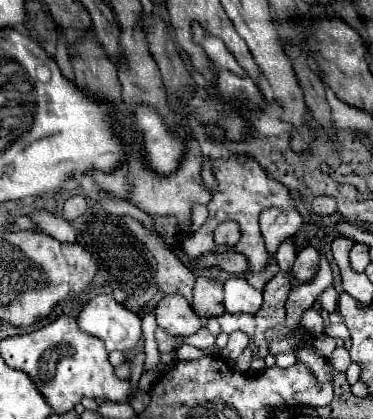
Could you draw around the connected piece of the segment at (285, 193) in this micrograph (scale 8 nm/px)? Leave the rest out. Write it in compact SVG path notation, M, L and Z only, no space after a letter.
M233 154L229 158L213 160L217 186L209 188L209 192L211 192L211 202L207 204L209 218L199 230L191 232L183 240L183 250L191 260L199 258L201 254L205 254L209 250L217 250L215 242L213 242L213 230L221 222L233 220L233 222L239 224L241 238L231 250L235 250L235 252L239 252L239 254L243 254L247 258L247 264L249 264L251 272L259 272L269 264L269 258L271 258L271 254L267 252L267 248L263 244L263 236L261 236L261 230L259 230L259 214L261 214L261 210L271 208L271 206L287 208L287 204L291 204L291 198L289 198L289 190L281 182L269 178L265 174L265 170L255 162L255 158L251 158L251 156L243 156L243 158L245 158L243 164L239 162L239 154Z

